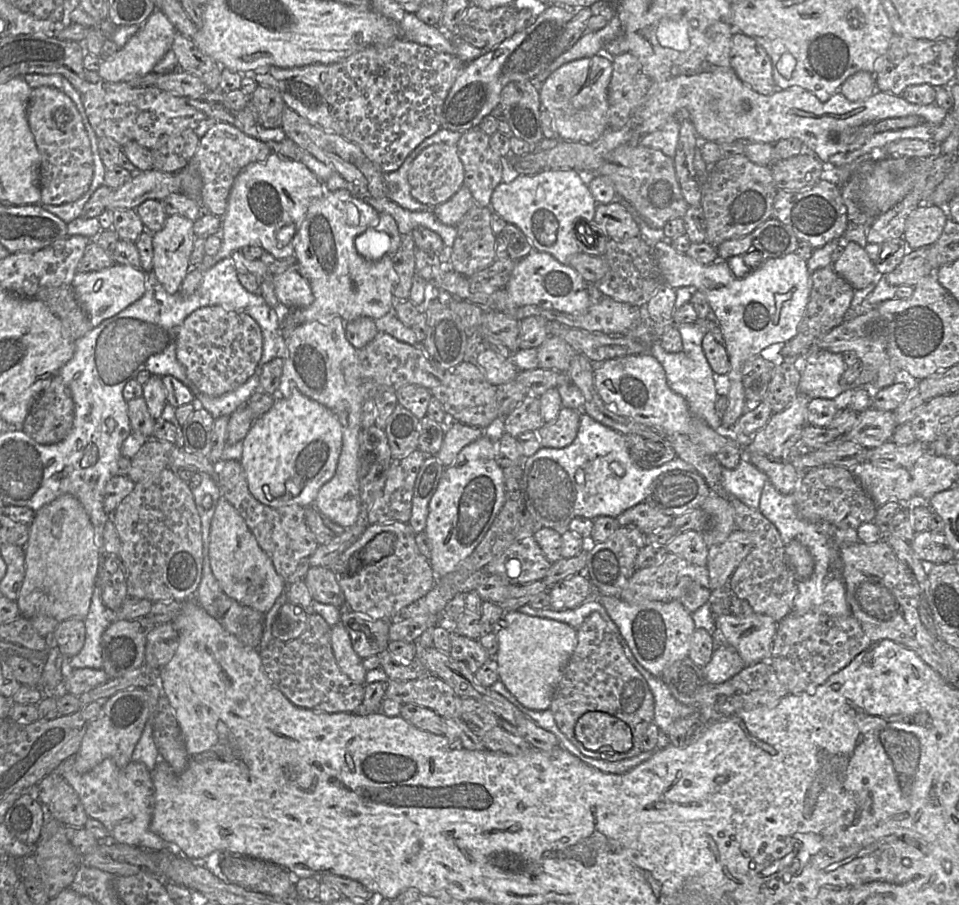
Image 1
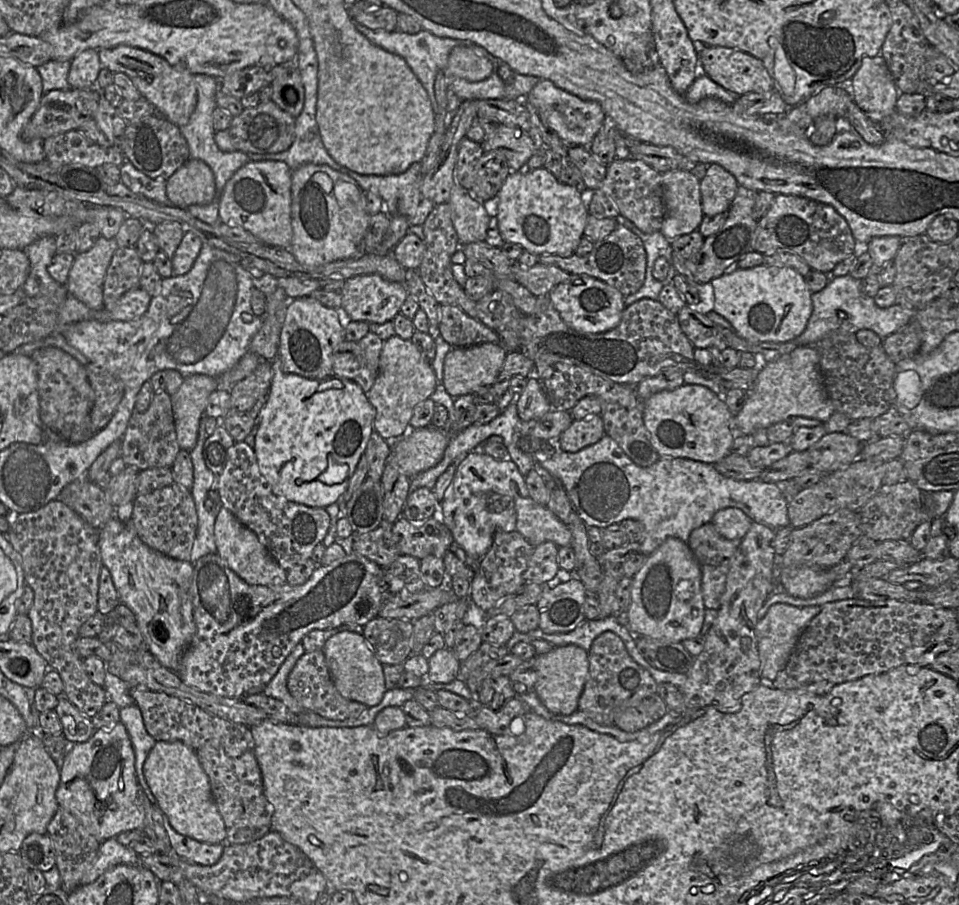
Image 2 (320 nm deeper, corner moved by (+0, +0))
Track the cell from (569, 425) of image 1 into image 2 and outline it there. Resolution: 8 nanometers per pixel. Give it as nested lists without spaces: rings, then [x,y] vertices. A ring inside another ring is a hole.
[[[587,416],[573,420],[559,435],[559,447],[564,452],[575,453],[598,442],[605,434],[602,418]]]

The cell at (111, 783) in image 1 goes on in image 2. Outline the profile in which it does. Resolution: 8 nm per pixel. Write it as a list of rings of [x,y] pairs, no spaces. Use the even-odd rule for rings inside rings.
[[[155,805],[154,819],[163,826],[173,850],[185,861],[203,866],[211,866],[219,861],[224,844],[208,844],[199,842],[176,832],[167,816]]]

